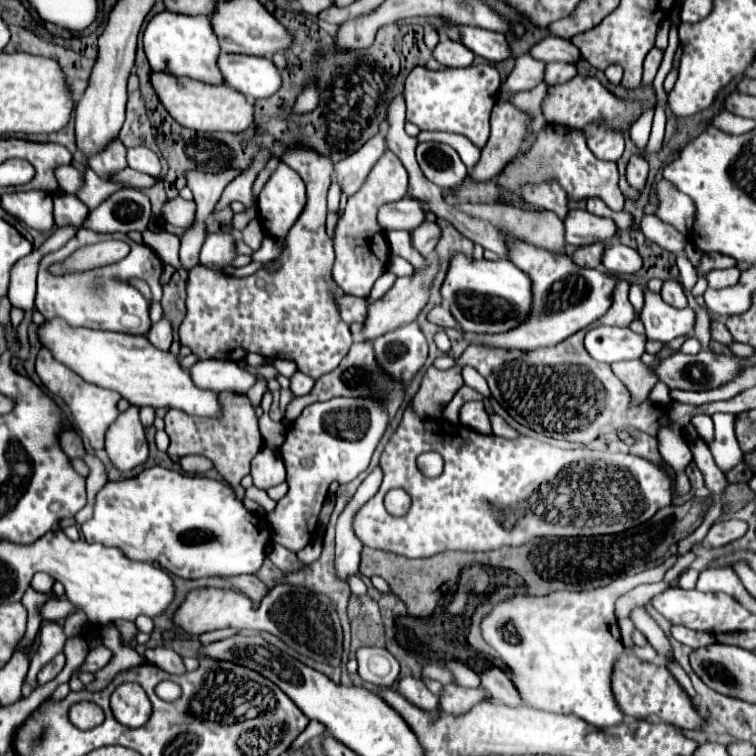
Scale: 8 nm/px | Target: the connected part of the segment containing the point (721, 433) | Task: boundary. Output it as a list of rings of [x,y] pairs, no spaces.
[[[718,412],[711,416],[714,424],[714,440],[710,452],[722,472],[732,470],[742,462],[742,450],[734,436],[734,414]]]

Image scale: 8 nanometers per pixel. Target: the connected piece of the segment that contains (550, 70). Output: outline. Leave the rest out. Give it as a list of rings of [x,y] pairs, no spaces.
[[[550,62],[546,64],[546,82],[548,84],[564,84],[576,76],[576,66],[568,62]]]

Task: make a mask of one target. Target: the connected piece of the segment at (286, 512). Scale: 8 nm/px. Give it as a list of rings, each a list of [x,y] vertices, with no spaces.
[[[332,398],[326,402],[314,402],[302,410],[288,428],[286,440],[280,446],[290,490],[276,508],[266,514],[274,542],[292,552],[298,552],[310,542],[316,530],[318,512],[328,496],[328,486],[332,482],[350,482],[368,468],[386,426],[388,416],[376,400]]]

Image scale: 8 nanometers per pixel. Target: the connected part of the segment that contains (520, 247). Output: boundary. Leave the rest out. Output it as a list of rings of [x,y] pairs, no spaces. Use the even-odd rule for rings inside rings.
[[[512,242],[510,260],[532,278],[534,302],[532,302],[530,318],[522,326],[506,334],[478,334],[478,336],[466,334],[466,340],[470,344],[478,342],[484,346],[502,346],[502,348],[518,348],[518,350],[554,346],[566,340],[568,336],[576,334],[578,330],[590,326],[598,318],[602,318],[602,314],[606,314],[606,310],[610,308],[612,292],[618,282],[600,270],[580,268],[568,256],[556,256],[522,242]]]

